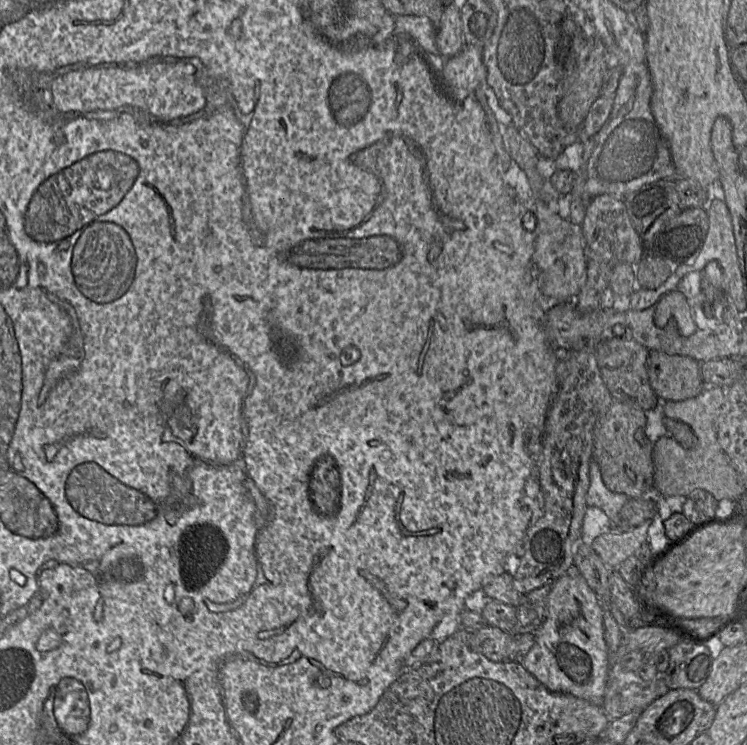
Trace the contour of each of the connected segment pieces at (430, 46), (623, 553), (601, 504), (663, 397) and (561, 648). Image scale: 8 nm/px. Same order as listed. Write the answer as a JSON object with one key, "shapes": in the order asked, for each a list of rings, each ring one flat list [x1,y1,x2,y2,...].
{"shapes":[[[396,15,395,32,408,33,419,45,428,53,429,59,436,65,437,69,442,70,443,62,446,60,439,52,436,45,437,28,426,16]],[[648,519,626,532,603,533,597,536,590,546,607,567,618,568,625,559,635,555,640,546,647,541,651,524,652,519]],[[591,458,589,464,590,485,586,494,587,506,601,509,611,521,619,522,619,512,629,497,610,491,604,484,597,462]],[[649,350,646,368,650,385,661,401,686,400,706,387,700,362,687,356]],[[574,569,551,584,545,618,534,632,535,643,520,662,540,683,552,692,567,693,602,708,610,663,604,640,603,610,584,577]]]}

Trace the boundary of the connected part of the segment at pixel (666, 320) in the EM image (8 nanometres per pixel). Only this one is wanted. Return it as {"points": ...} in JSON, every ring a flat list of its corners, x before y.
{"points":[[670,292,656,303,654,322,664,330,677,331,688,337,696,331,686,297,680,292]]}

